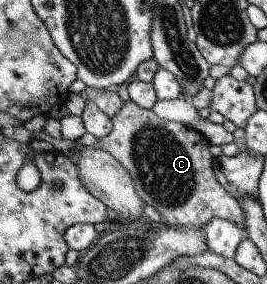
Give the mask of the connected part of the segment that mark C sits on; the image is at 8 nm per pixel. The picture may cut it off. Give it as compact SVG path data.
M133 101L123 102L112 121L111 133L99 139L98 143L93 145L93 149L103 149L119 161L119 164L133 177L137 195L146 205L157 209L161 217L166 217L166 224L177 229L187 227L193 231L203 229L213 219L225 219L237 225L244 225L243 209L236 196L227 193L217 181L215 177L217 164L210 153L211 144L199 131L172 120L159 119L152 110L138 107Z

